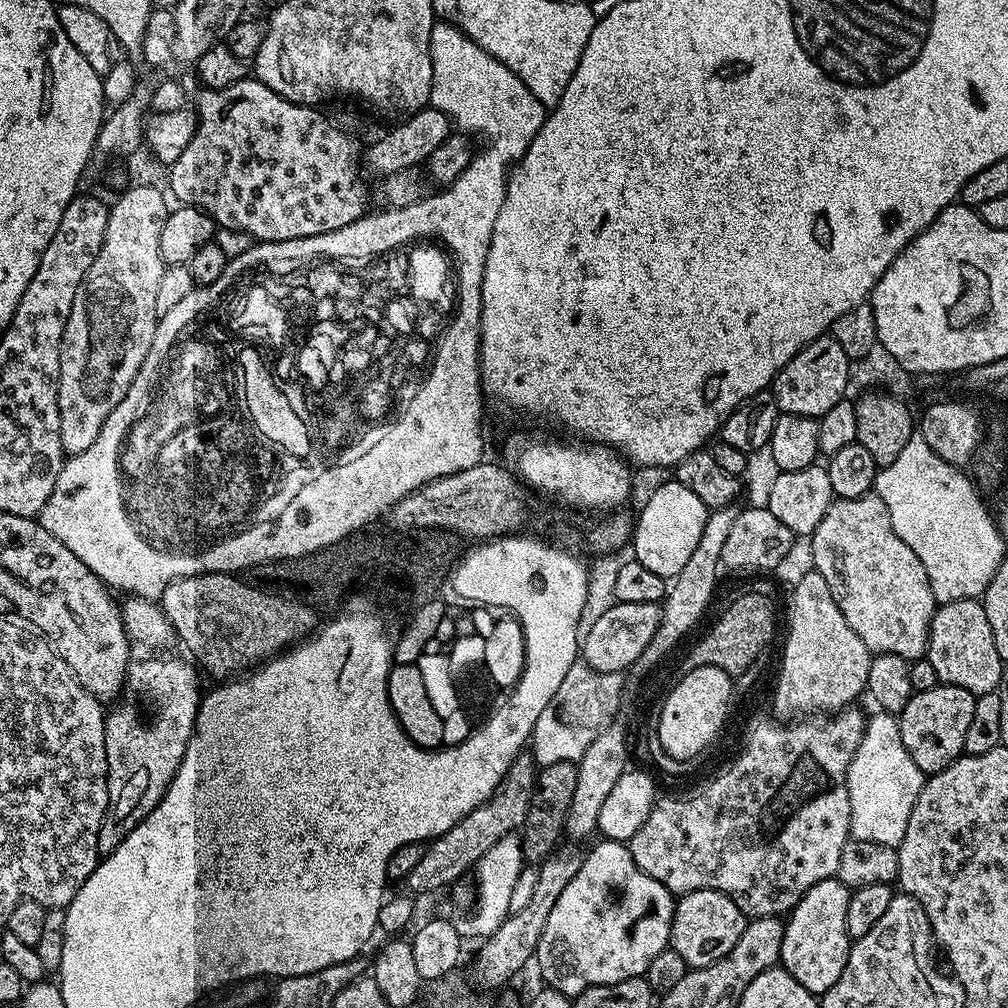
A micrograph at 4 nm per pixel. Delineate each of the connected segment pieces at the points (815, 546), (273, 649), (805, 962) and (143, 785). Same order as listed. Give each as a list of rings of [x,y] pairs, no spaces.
[[[874,492],[857,499],[835,499],[810,537],[811,567],[830,586],[842,618],[866,642],[873,654],[898,654],[903,660],[921,659],[928,651],[928,631],[938,607],[918,554],[894,534],[890,510]]]
[[[203,572],[197,576],[179,576],[177,580],[171,580],[158,603],[172,623],[175,639],[181,640],[192,651],[191,659],[205,673],[208,671],[210,675],[217,676],[217,681],[224,682],[233,674],[247,673],[271,660],[273,656],[279,656],[281,652],[311,636],[317,627],[317,613],[308,605],[299,599],[287,600],[284,596],[264,591],[268,590],[248,584],[231,572]]]
[[[838,879],[823,880],[798,901],[787,913],[780,951],[780,964],[791,976],[798,978],[806,990],[823,994],[842,978],[842,970],[848,961],[850,937],[846,930],[846,906],[850,906],[852,892]]]
[[[133,659],[118,699],[107,709],[104,741],[108,809],[98,830],[101,854],[113,852],[126,834],[130,834],[130,830],[134,830],[134,826],[142,823],[150,810],[158,806],[186,754],[186,746],[196,725],[202,687],[197,665],[185,660]]]

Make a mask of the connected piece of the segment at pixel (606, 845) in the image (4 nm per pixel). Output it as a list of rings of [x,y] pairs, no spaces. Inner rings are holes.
[[[601,839],[599,843],[594,845],[591,851],[587,851],[578,874],[574,875],[569,885],[566,886],[566,890],[563,890],[562,894],[559,895],[554,910],[550,910],[550,918],[546,918],[546,930],[542,930],[542,938],[538,942],[534,957],[535,967],[540,967],[540,976],[544,979],[543,983],[570,998],[581,996],[587,988],[593,988],[599,984],[613,984],[614,982],[622,982],[626,978],[644,976],[650,962],[654,962],[654,958],[658,958],[658,954],[662,954],[662,950],[669,947],[672,939],[672,919],[676,909],[673,893],[669,892],[666,886],[662,886],[662,882],[654,882],[654,878],[650,878],[650,874],[642,874],[642,870],[638,870],[627,843],[605,839]]]

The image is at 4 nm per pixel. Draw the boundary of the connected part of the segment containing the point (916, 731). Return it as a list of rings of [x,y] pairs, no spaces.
[[[937,684],[934,690],[913,692],[910,702],[898,713],[902,746],[926,774],[941,772],[961,756],[966,742],[966,729],[974,714],[976,697],[953,684]]]

